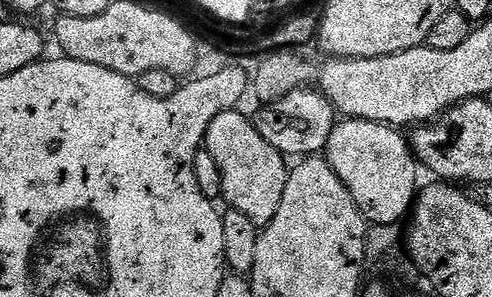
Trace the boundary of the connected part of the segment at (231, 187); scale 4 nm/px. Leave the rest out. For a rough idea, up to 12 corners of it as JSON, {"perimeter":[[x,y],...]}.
{"perimeter":[[219,113],[205,152],[222,200],[256,227],[281,207],[289,172],[250,116]]}

